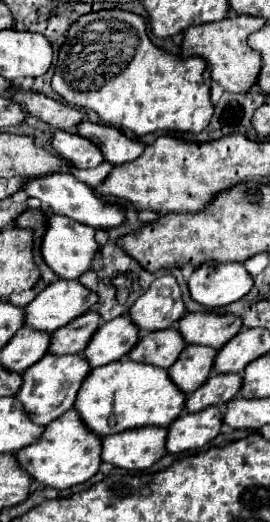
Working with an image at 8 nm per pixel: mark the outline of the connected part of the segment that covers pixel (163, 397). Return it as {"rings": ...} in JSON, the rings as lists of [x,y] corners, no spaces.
{"rings":[[[116,360],[92,370],[74,404],[84,426],[96,436],[118,434],[142,426],[166,428],[184,408],[184,394],[176,392],[176,384],[168,380],[168,372],[152,368],[150,364],[136,364],[132,360]]]}

